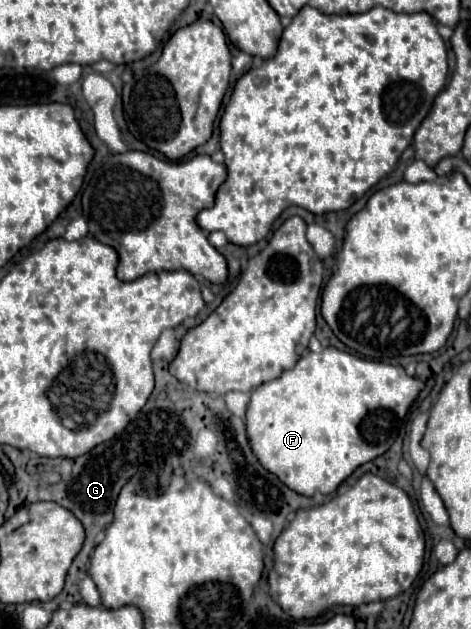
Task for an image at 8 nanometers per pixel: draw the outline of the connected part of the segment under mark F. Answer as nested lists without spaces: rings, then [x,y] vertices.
[[[326,347],[322,353],[312,353],[310,351],[308,355],[300,357],[298,363],[290,371],[284,371],[282,377],[278,377],[274,381],[268,381],[268,383],[262,383],[260,387],[256,387],[252,391],[252,397],[250,397],[250,403],[248,403],[248,409],[246,409],[246,431],[248,431],[248,437],[250,437],[250,447],[254,455],[258,457],[258,461],[262,463],[262,467],[268,469],[270,473],[274,473],[292,491],[296,491],[300,495],[306,495],[306,497],[312,497],[316,493],[328,495],[328,493],[336,491],[336,487],[348,475],[352,475],[352,471],[356,467],[376,459],[378,455],[382,455],[382,453],[386,453],[390,449],[390,445],[394,443],[400,427],[406,423],[406,415],[408,415],[410,405],[414,403],[414,399],[418,397],[418,393],[422,389],[424,389],[424,383],[420,379],[416,379],[416,377],[408,377],[400,365],[384,365],[384,363],[378,363],[378,361],[360,359],[360,357],[354,357],[350,353],[338,351],[336,347]]]

